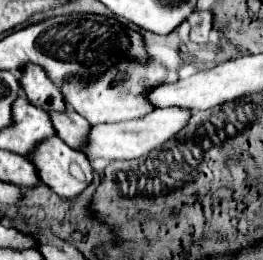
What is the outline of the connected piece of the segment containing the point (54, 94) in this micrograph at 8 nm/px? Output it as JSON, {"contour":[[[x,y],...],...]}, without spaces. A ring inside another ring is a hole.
{"contour":[[[26,63],[22,67],[22,75],[20,75],[20,87],[22,91],[28,95],[28,99],[44,109],[44,111],[62,111],[64,109],[64,99],[62,99],[62,93],[56,85],[50,83],[48,75],[44,73],[44,69],[40,65],[34,65],[34,63]]]}

